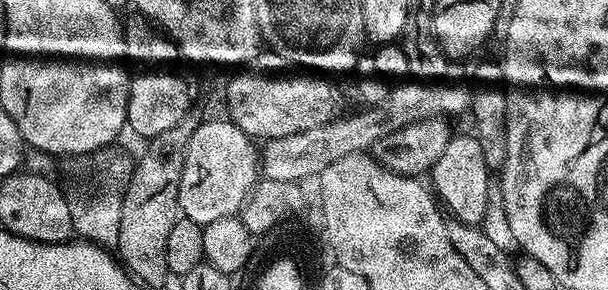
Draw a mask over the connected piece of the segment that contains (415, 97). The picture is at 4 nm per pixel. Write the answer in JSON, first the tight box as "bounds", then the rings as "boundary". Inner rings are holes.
{"bounds":[262,81,473,184],"boundary":[[[400,81],[389,90],[388,96],[381,104],[369,106],[362,109],[357,115],[345,114],[343,117],[337,117],[331,123],[322,125],[318,129],[310,129],[306,133],[290,133],[290,137],[278,137],[269,139],[262,147],[262,175],[263,178],[270,181],[290,181],[291,183],[303,184],[304,179],[315,180],[334,161],[342,161],[342,157],[350,157],[367,152],[380,138],[388,134],[401,130],[404,126],[412,125],[416,121],[425,121],[426,118],[445,118],[460,115],[469,110],[472,106],[473,92],[467,91],[464,87],[459,87],[456,83],[449,81]]]}

